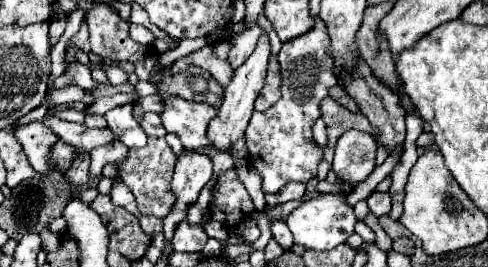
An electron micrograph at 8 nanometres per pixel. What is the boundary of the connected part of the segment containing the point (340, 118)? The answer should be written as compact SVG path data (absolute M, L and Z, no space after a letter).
M328 96L320 104L320 114L328 128L328 148L324 150L326 152L324 156L328 162L332 162L332 148L334 148L338 136L344 134L346 130L356 128L356 130L364 130L364 132L376 132L376 128L368 122L368 118L364 114L352 114L350 110L346 110L344 106L340 106L338 102L334 102Z

